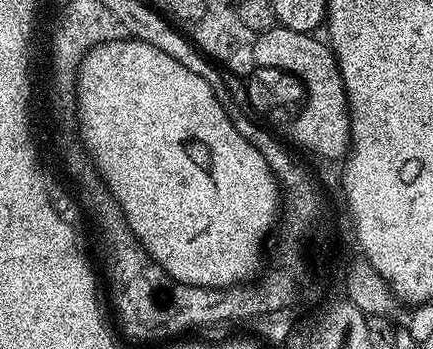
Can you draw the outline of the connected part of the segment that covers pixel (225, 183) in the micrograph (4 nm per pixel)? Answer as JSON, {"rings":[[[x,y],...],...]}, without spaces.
{"rings":[[[123,39],[104,43],[100,47],[90,49],[77,71],[77,118],[79,120],[79,139],[85,142],[84,150],[96,164],[97,172],[105,180],[110,193],[117,199],[123,213],[134,220],[133,228],[142,228],[149,237],[153,251],[165,268],[173,270],[179,277],[188,282],[196,281],[227,281],[231,286],[244,284],[252,280],[253,274],[263,267],[263,248],[266,246],[271,232],[279,219],[282,210],[282,188],[277,176],[267,165],[263,153],[255,149],[250,141],[235,129],[231,117],[225,107],[219,103],[219,98],[211,91],[210,85],[203,77],[191,73],[184,65],[179,65],[175,57],[163,53],[163,49],[155,49],[155,45],[147,45],[141,39]]]}

